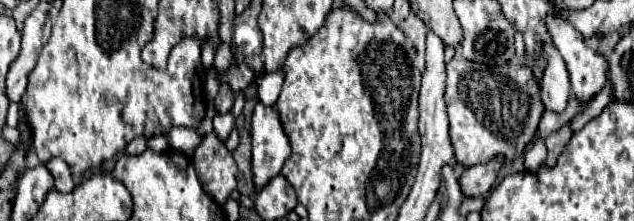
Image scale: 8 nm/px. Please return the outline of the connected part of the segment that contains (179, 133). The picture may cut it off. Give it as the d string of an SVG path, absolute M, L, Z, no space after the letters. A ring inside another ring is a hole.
M175 127L169 131L169 145L175 149L175 151L181 151L183 155L193 155L195 147L201 143L201 135L195 131L195 129L189 129L189 127Z

